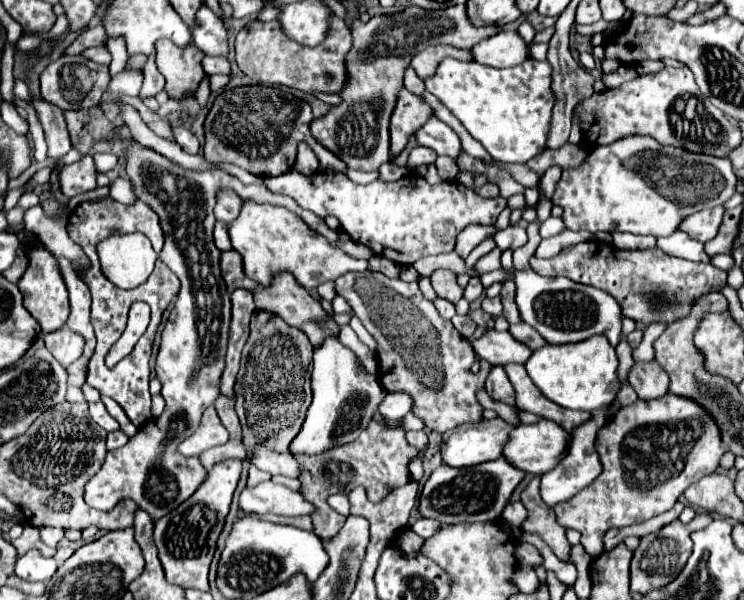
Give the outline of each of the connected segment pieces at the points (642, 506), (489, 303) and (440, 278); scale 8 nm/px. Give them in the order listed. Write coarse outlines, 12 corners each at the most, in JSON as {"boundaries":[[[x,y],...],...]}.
{"boundaries":[[[666,394],[600,428],[604,472],[554,506],[590,556],[610,528],[674,506],[724,454],[696,402]],[[500,296],[484,298],[482,310],[490,316],[500,316]],[[448,270],[432,274],[436,294],[452,304],[462,298],[456,274]]]}

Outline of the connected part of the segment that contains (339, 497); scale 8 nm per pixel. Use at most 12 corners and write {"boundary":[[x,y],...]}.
{"boundary":[[339,492],[328,498],[328,504],[339,514],[350,514],[346,494]]}

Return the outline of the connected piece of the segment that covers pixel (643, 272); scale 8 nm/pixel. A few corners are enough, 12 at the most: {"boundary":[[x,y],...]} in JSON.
{"boundary":[[602,240],[530,260],[596,286],[642,322],[672,324],[726,272]]}

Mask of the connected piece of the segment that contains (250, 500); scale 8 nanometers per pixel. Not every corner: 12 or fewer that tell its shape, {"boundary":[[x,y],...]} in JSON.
{"boundary":[[274,482],[244,488],[248,514],[312,516],[314,504]]}

